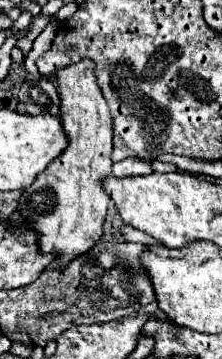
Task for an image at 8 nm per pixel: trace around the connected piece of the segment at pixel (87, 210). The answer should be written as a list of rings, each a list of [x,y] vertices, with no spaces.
[[[81,59],[53,75],[69,147],[25,189],[19,199],[19,213],[23,219],[33,221],[39,233],[39,251],[55,253],[59,265],[65,267],[71,259],[89,251],[103,233],[109,195],[101,189],[101,181],[111,175],[113,117],[97,85],[95,63],[91,59]]]

